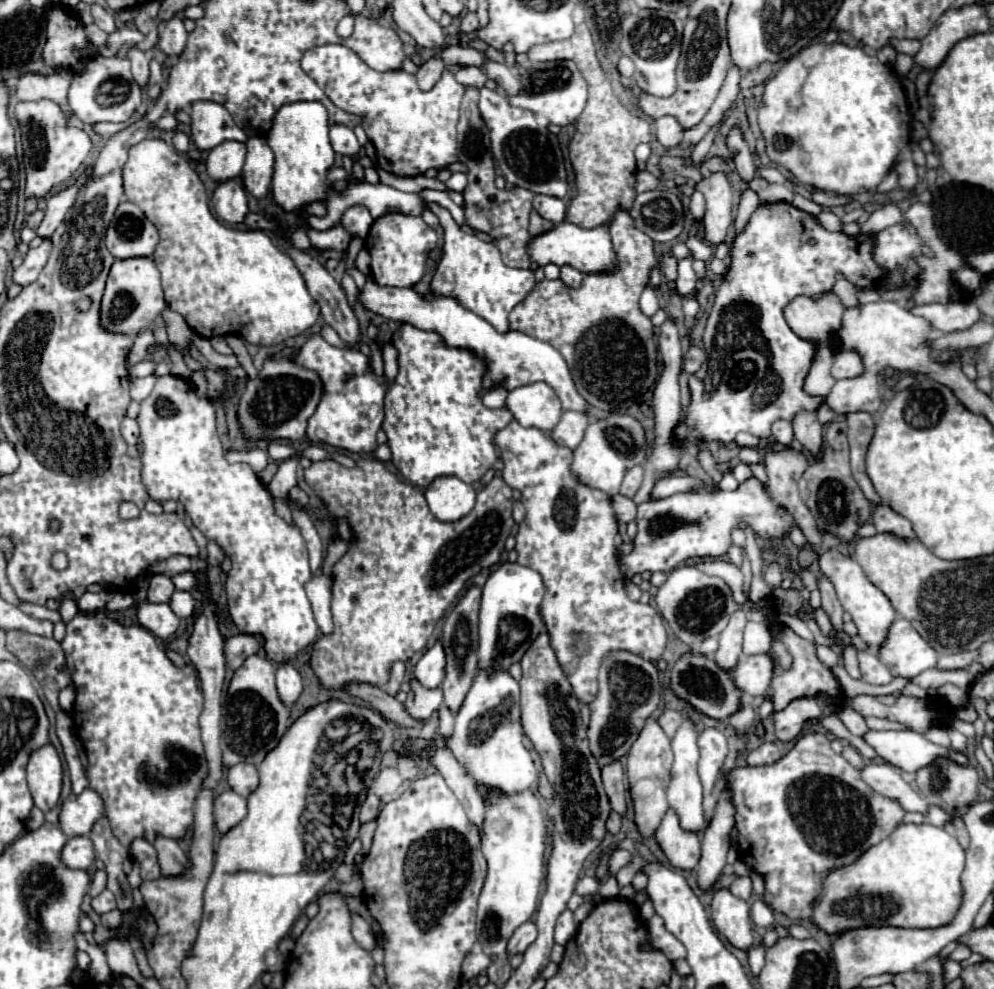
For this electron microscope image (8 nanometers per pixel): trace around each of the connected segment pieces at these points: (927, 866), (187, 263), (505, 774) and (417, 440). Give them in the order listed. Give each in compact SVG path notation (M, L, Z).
M900 824L882 842L870 846L852 864L834 868L822 878L822 890L812 906L810 922L830 936L840 936L854 928L938 928L954 918L962 902L960 874L964 870L964 850L944 828L930 824Z
M146 138L130 148L128 162L122 170L126 198L138 204L146 218L154 222L160 234L158 248L154 250L154 262L162 274L164 298L170 310L180 312L186 324L200 336L224 336L240 334L246 342L272 346L298 336L312 328L320 318L320 306L310 296L304 276L286 252L282 252L268 232L262 230L234 230L220 224L208 210L204 198L204 184L192 166L172 146L160 138Z
M494 670L490 676L478 672L456 714L454 734L442 738L444 746L454 752L456 760L466 768L476 786L486 788L492 796L516 796L538 782L534 760L522 744L524 732L520 724L518 696L518 682L508 672Z
M402 324L392 344L398 350L398 376L396 384L386 392L386 418L382 430L388 436L388 448L392 452L392 464L398 472L418 488L428 488L440 476L456 476L462 482L476 482L492 468L496 456L496 434L512 422L510 410L490 410L480 400L482 388L482 362L466 350L450 350L434 332L418 330L410 324Z

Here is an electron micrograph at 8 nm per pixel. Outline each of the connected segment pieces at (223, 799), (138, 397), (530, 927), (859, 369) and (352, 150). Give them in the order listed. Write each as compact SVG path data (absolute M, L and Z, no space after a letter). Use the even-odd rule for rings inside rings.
M226 790L216 796L214 816L218 832L226 834L246 816L246 800L240 794L234 794L234 790Z
M146 376L146 378L136 378L130 382L130 398L136 402L142 402L142 398L146 398L152 390L156 382L156 376Z
M532 920L518 926L518 930L510 938L510 956L518 954L518 952L524 952L536 940L536 936L538 936L538 928Z
M844 350L836 356L832 364L832 376L836 380L842 378L856 378L864 374L864 362L856 350Z
M336 124L336 126L330 128L330 142L332 142L336 154L356 156L356 154L362 150L362 146L358 144L356 134L354 134L350 128L340 126L340 124Z

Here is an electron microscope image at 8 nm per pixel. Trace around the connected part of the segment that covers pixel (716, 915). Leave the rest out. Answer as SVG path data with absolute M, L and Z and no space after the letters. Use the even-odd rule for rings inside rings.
M720 888L712 898L712 920L720 934L724 934L736 948L748 950L752 944L752 920L746 900L734 896L728 888Z

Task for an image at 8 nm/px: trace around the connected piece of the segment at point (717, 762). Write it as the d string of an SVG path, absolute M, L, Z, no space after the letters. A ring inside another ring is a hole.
M706 728L700 738L698 738L698 746L700 746L700 764L698 764L698 774L702 778L704 784L704 794L706 798L712 798L712 786L714 780L724 764L726 752L728 752L728 744L726 744L726 736L716 730L716 728Z

